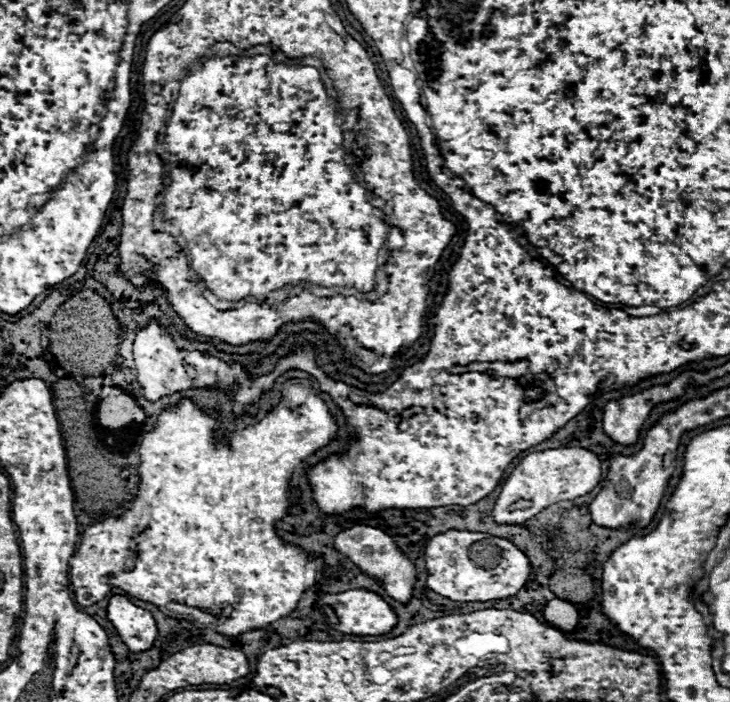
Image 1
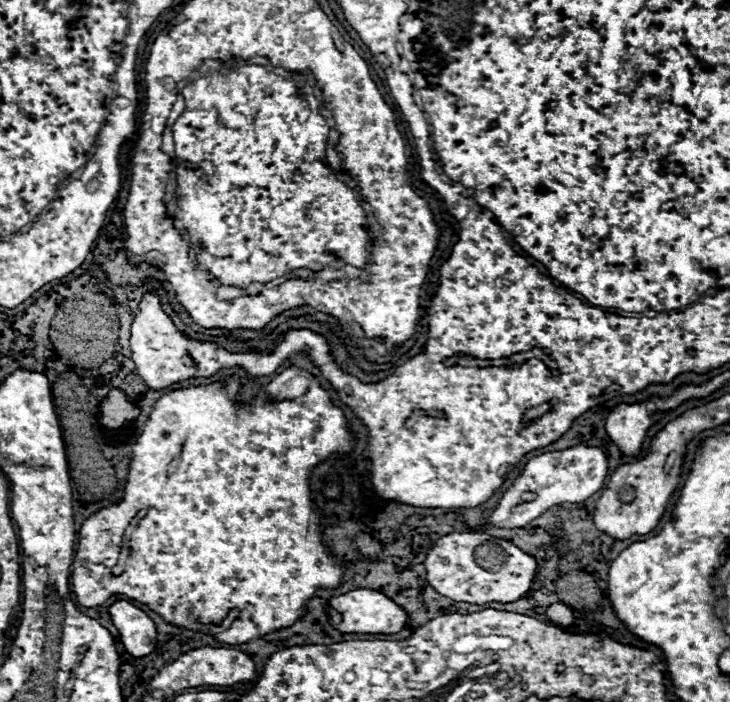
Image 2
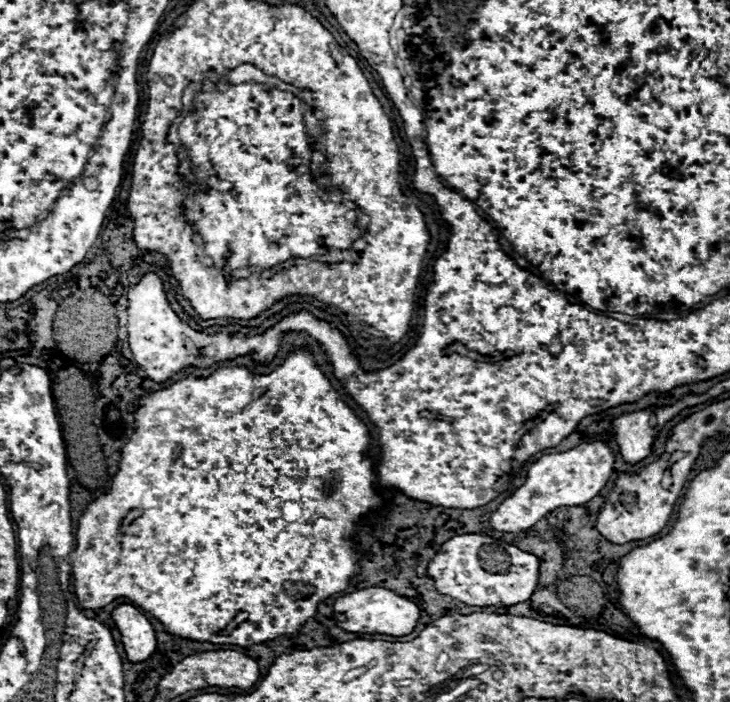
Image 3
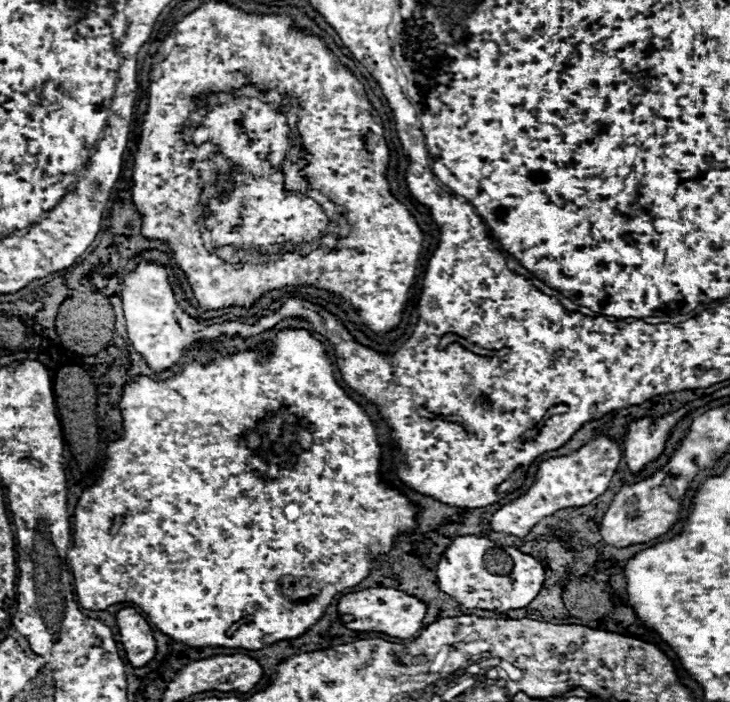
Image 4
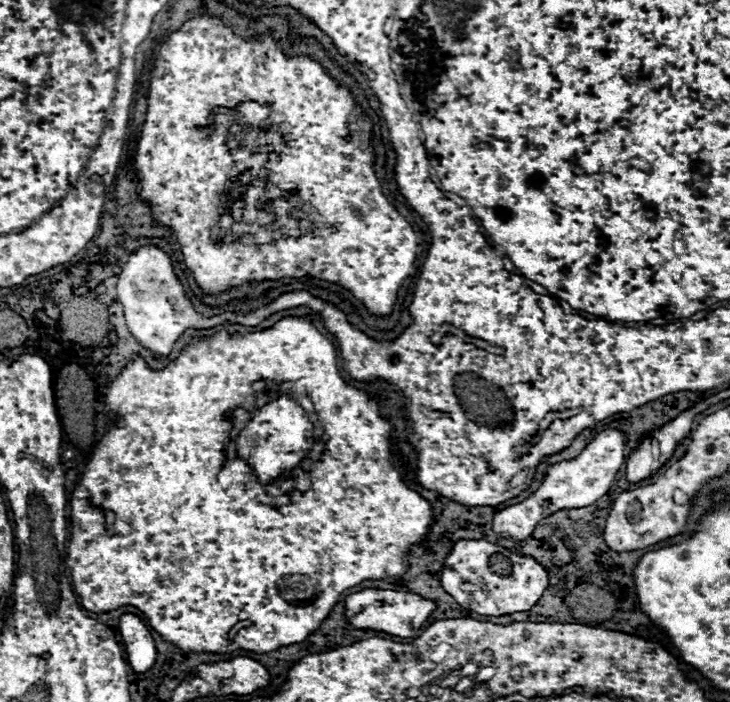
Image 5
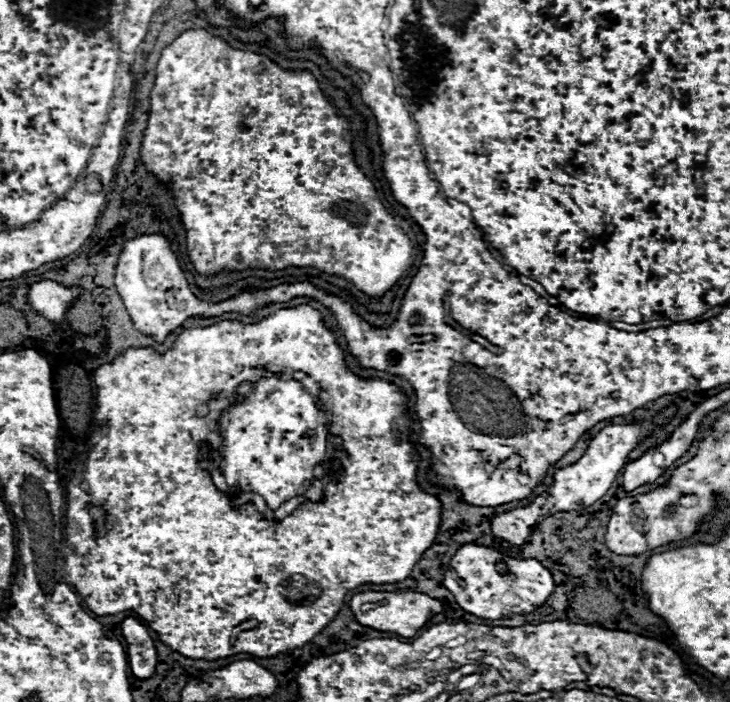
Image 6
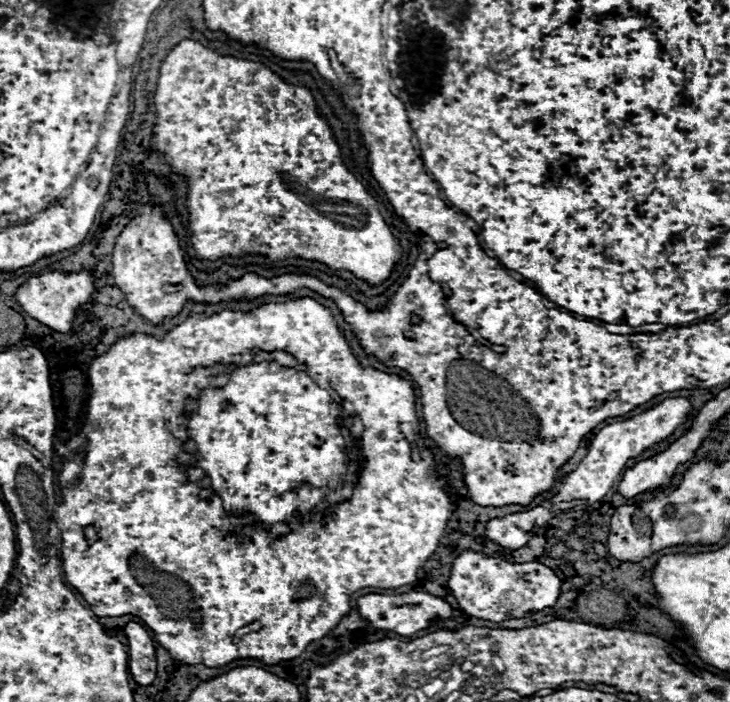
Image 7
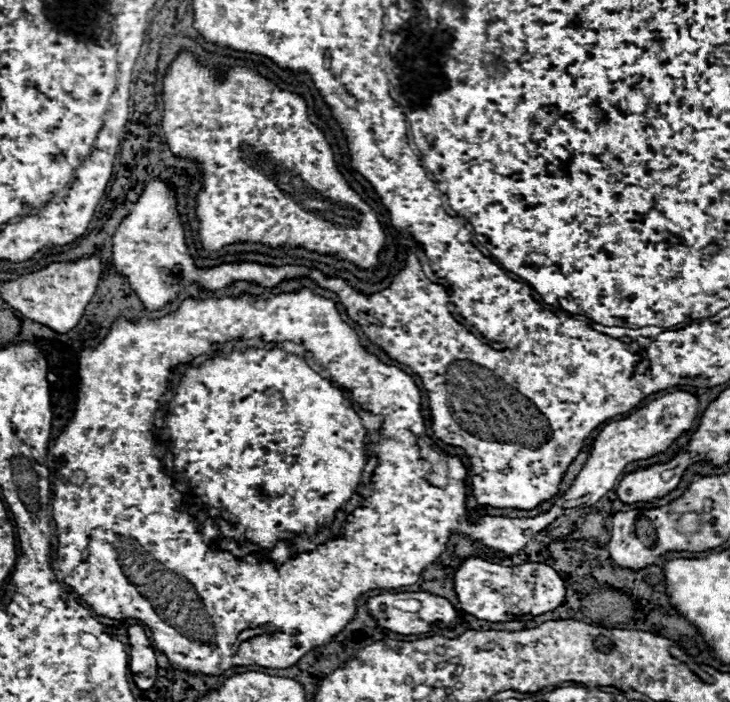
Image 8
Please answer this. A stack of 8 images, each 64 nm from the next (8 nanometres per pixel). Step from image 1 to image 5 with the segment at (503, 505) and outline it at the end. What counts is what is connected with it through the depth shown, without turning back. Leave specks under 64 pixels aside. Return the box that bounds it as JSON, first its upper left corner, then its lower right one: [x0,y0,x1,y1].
[492,430,626,540]

